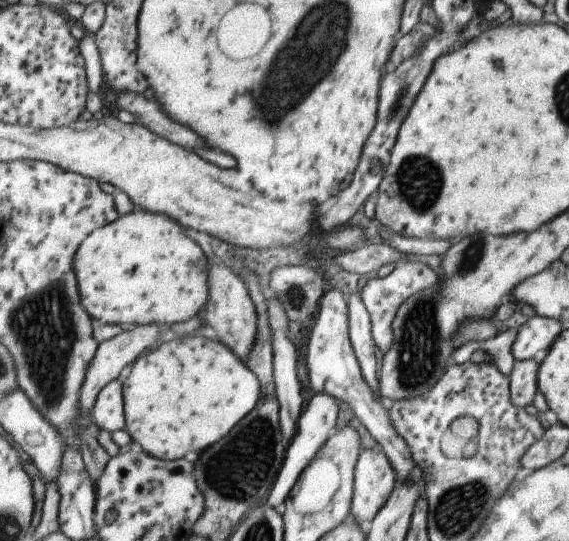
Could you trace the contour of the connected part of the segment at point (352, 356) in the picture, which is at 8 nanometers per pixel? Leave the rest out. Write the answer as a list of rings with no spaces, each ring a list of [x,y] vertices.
[[[329,287],[325,292],[325,297],[321,299],[318,311],[312,315],[310,323],[300,327],[295,336],[294,346],[296,349],[307,349],[309,336],[312,339],[310,339],[310,347],[308,347],[308,367],[310,367],[310,379],[308,381],[310,381],[314,390],[313,396],[328,391],[328,395],[332,395],[334,399],[345,401],[354,415],[359,418],[359,421],[389,456],[397,472],[397,481],[406,483],[406,479],[410,479],[410,475],[414,473],[414,469],[418,465],[412,457],[410,447],[406,445],[402,436],[398,435],[398,431],[394,429],[390,408],[385,401],[380,401],[380,397],[370,389],[368,381],[364,379],[350,337],[349,301],[346,301],[346,294],[340,287]]]

